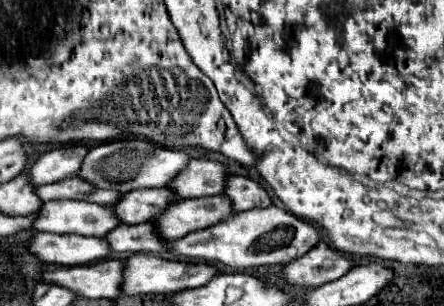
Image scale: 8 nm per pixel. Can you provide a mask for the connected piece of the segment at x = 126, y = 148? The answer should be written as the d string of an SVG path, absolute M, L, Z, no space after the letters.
M114 140L90 148L76 176L102 190L128 192L136 188L162 188L188 164L188 160L190 156L180 150L156 148L146 140Z

